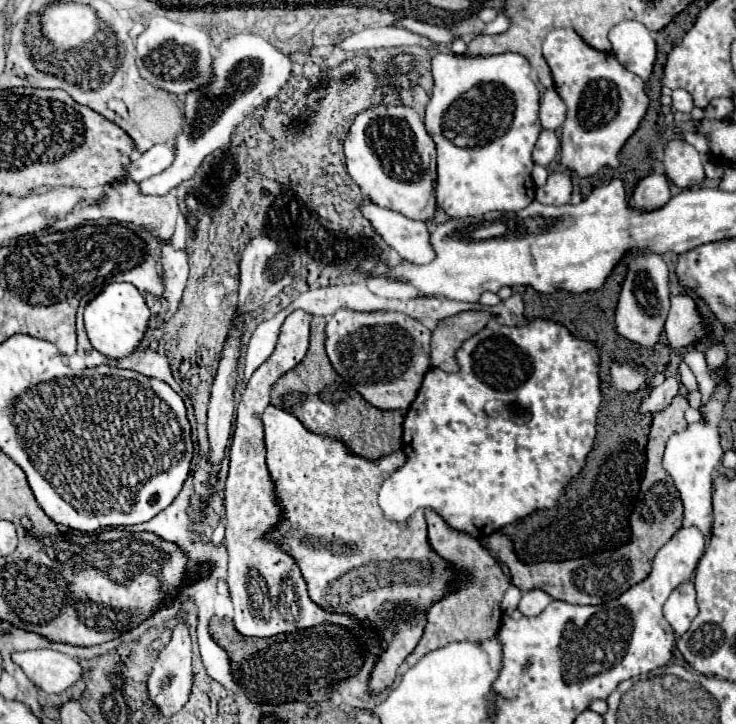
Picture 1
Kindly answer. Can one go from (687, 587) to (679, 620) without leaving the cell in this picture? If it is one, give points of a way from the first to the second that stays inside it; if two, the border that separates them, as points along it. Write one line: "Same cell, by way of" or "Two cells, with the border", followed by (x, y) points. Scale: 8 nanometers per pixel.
Same cell, by way of (692, 596), (679, 618)

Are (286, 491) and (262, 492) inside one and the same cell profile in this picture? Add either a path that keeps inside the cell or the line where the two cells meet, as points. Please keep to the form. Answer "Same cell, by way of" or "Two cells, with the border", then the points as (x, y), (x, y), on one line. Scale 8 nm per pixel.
Two cells, with the border (266, 453), (268, 472), (273, 482), (277, 503), (281, 508), (281, 520), (277, 521), (277, 524), (268, 532)

